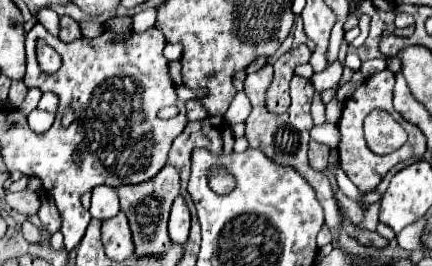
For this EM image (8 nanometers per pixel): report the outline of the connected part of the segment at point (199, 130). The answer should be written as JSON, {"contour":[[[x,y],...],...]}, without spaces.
{"contour":[[[210,117],[204,121],[188,123],[186,129],[174,139],[172,149],[168,153],[168,163],[176,167],[182,179],[182,191],[184,199],[190,205],[190,193],[186,189],[190,179],[190,155],[194,149],[206,148],[218,155],[232,153],[234,146],[234,135],[224,117]]]}

